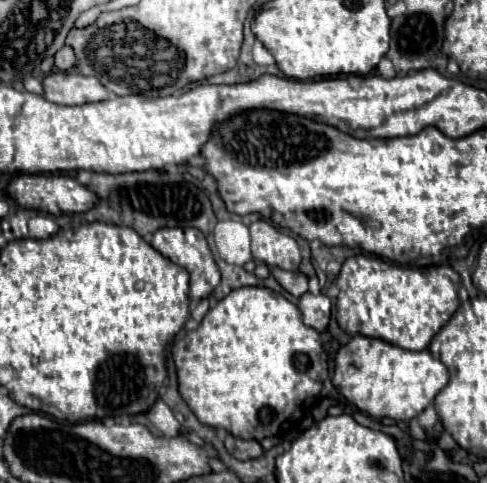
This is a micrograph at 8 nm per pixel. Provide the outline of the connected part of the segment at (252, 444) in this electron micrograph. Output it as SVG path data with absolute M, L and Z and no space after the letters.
M230 434L226 436L224 446L226 446L228 454L234 456L236 460L252 460L264 452L258 440L242 440L242 438L234 438Z

